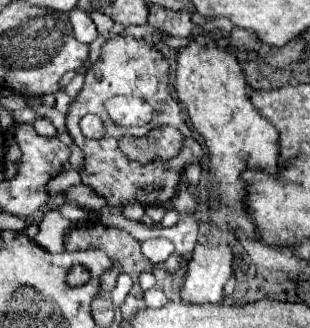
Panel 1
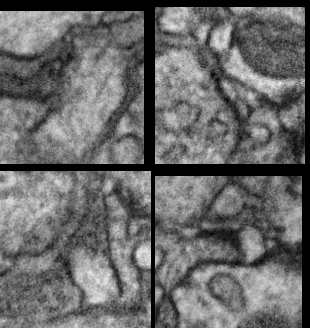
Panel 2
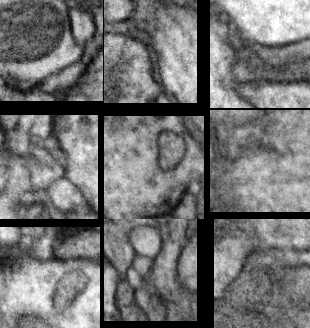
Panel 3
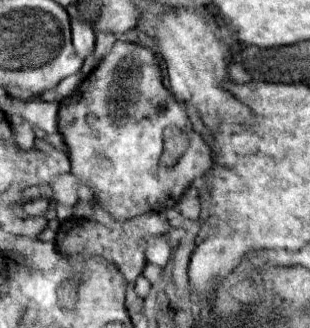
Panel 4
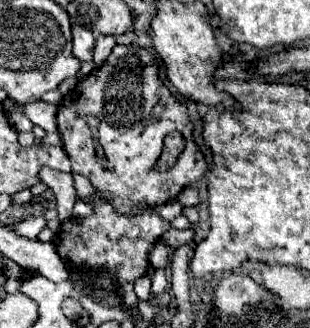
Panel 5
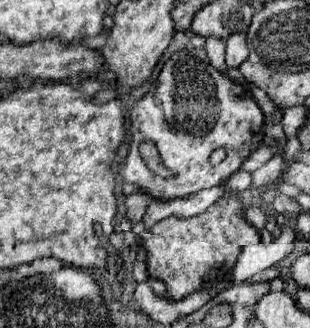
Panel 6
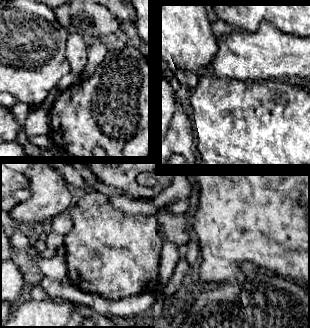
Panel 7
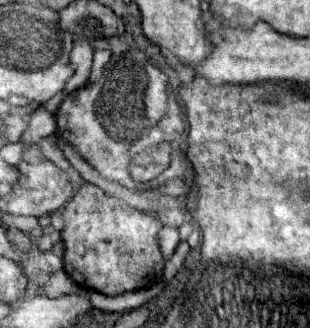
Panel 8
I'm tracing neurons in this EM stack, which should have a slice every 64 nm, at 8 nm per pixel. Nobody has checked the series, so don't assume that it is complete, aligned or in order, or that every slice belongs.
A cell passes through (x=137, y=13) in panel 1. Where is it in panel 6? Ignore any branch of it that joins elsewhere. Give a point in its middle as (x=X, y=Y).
(x=228, y=16)

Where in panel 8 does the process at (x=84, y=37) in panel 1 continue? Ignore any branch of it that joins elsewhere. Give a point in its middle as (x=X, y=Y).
(x=82, y=56)

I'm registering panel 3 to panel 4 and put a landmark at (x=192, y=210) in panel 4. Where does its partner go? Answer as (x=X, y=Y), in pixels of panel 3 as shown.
(x=189, y=216)

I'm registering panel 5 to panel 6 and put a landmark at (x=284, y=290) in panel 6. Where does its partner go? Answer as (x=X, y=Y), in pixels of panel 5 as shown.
(x=16, y=292)

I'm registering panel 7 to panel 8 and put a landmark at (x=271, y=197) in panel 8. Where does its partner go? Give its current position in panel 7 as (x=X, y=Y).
(x=266, y=202)

